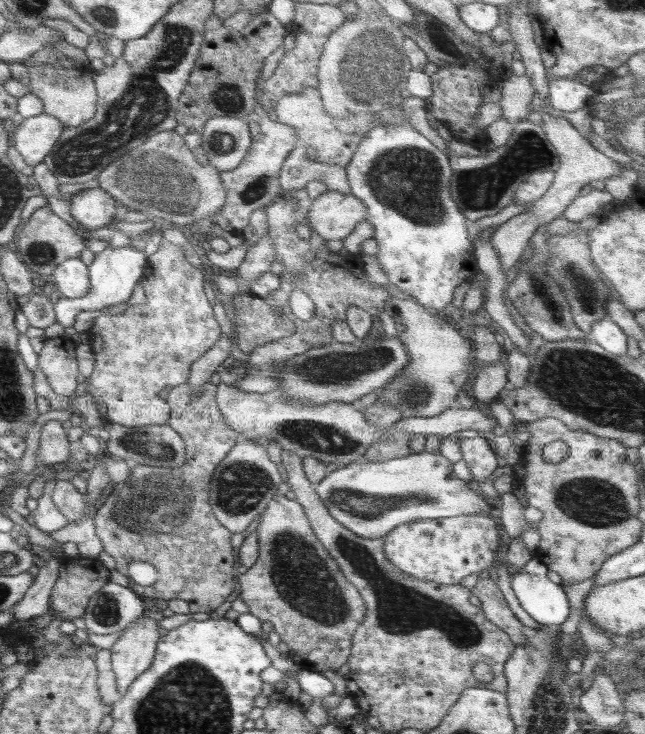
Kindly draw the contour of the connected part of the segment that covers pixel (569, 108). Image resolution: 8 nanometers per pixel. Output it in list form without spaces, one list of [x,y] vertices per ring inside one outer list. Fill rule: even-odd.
[[[557,78],[552,80],[548,86],[548,101],[554,114],[559,111],[575,112],[584,106],[590,106],[596,94],[592,86],[584,86],[574,79]]]

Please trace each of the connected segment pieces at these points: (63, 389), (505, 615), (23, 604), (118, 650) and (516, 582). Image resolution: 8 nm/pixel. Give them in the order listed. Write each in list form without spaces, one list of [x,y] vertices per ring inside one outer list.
[[[68,336],[46,339],[39,354],[39,367],[51,389],[71,398],[81,381],[75,351],[77,345]]]
[[[478,578],[475,587],[469,592],[477,596],[482,602],[481,608],[485,613],[485,618],[490,620],[496,627],[502,628],[506,634],[509,634],[510,640],[515,645],[527,642],[527,638],[522,633],[524,626],[509,608],[496,583],[490,578]]]
[[[44,555],[40,561],[41,569],[38,576],[34,578],[34,583],[11,609],[14,611],[14,622],[30,621],[48,612],[50,596],[60,576],[59,568],[62,563],[62,558]]]
[[[142,614],[110,648],[112,672],[120,695],[128,691],[137,676],[150,668],[161,637],[159,629],[158,622]]]
[[[534,557],[522,569],[512,571],[512,590],[537,623],[560,626],[570,615],[570,604],[562,586],[549,580],[548,572]]]

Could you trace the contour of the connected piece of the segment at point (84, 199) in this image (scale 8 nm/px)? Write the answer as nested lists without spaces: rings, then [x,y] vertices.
[[[81,190],[73,195],[71,200],[71,216],[82,228],[94,230],[115,221],[116,207],[119,203],[105,190]]]

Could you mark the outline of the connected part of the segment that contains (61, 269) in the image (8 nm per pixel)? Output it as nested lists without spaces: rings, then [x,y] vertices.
[[[80,257],[67,258],[55,267],[49,281],[66,298],[86,296],[91,287],[88,267]]]

